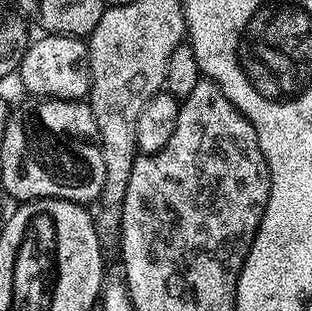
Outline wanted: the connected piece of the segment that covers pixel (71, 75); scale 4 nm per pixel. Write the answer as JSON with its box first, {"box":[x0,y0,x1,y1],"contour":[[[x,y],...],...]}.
{"box":[18,34,92,101],"contour":[[[44,34],[41,37],[41,40],[34,41],[28,49],[25,47],[20,57],[18,71],[25,93],[50,100],[83,101],[92,87],[92,75],[88,73],[87,43],[74,36]]]}

